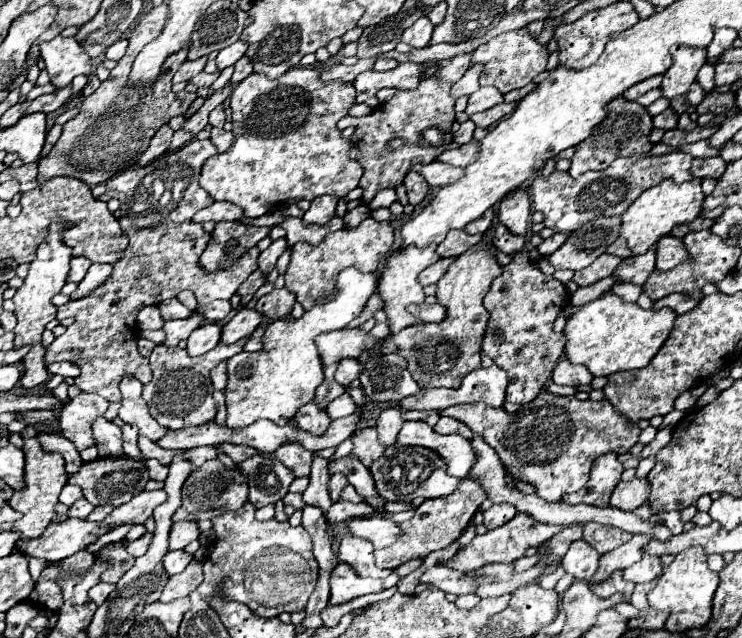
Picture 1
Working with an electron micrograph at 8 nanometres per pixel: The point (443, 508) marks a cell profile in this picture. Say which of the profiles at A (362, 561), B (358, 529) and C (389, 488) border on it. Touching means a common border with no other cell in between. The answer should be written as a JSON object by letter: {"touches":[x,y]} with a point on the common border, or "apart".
{"A":{"touches":[378,565]},"B":{"touches":[393,542]},"C":{"touches":[445,494]}}

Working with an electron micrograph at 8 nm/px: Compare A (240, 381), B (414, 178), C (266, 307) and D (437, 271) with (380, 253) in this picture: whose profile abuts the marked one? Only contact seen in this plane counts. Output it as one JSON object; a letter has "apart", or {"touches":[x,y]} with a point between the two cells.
{"A":{"touches":[337,280]},"B":"apart","C":{"touches":[292,292]},"D":"apart"}

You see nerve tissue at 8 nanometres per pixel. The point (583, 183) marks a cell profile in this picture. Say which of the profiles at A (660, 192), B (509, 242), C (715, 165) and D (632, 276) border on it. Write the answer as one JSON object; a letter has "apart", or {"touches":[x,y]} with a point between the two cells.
{"A":{"touches":[654,186]},"B":"apart","C":{"touches":[690,168]},"D":"apart"}

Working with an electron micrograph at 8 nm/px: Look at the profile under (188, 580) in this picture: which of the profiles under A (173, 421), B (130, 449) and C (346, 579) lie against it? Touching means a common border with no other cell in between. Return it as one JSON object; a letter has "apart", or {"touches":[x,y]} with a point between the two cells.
{"A":"apart","B":"apart","C":"apart"}

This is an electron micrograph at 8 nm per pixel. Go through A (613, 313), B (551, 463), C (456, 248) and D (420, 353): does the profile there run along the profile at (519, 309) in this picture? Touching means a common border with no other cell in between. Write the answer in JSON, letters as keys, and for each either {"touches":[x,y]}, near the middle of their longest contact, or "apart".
{"A":{"touches":[565,341]},"B":{"touches":[522,405]},"C":"apart","D":{"touches":[486,308]}}

